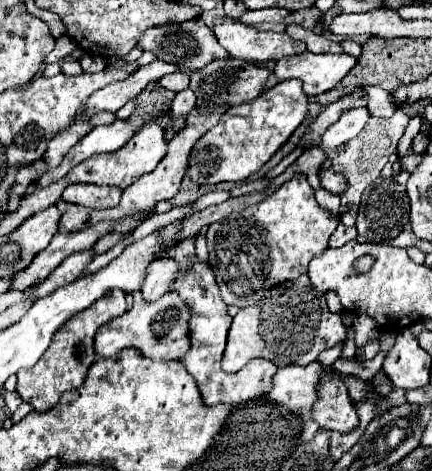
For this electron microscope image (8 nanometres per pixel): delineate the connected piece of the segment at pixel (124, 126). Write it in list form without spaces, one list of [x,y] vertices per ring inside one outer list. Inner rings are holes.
[[[116,119],[116,123],[112,125],[100,125],[96,127],[92,133],[88,133],[86,137],[82,137],[72,149],[70,153],[64,157],[64,161],[50,173],[42,175],[36,181],[36,187],[46,187],[58,179],[62,179],[72,167],[76,167],[78,163],[100,155],[100,153],[112,153],[120,147],[124,147],[124,143],[128,143],[128,139],[134,135],[134,127],[128,121]]]

